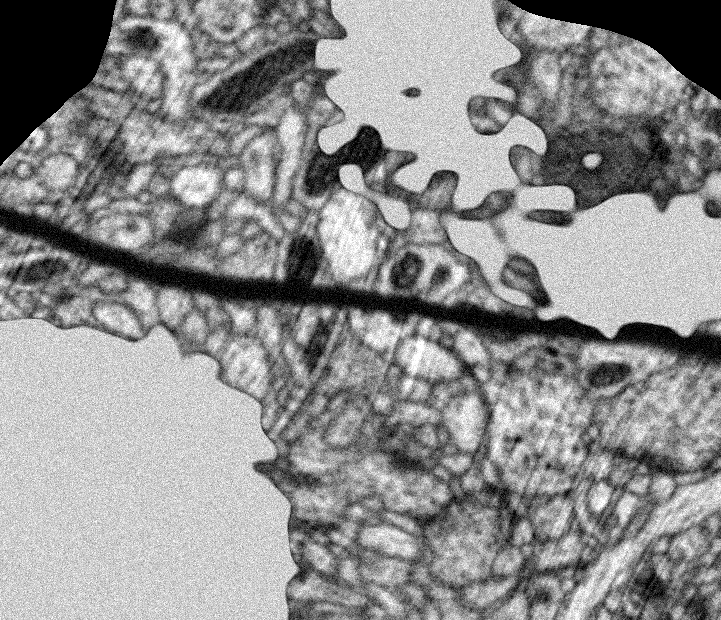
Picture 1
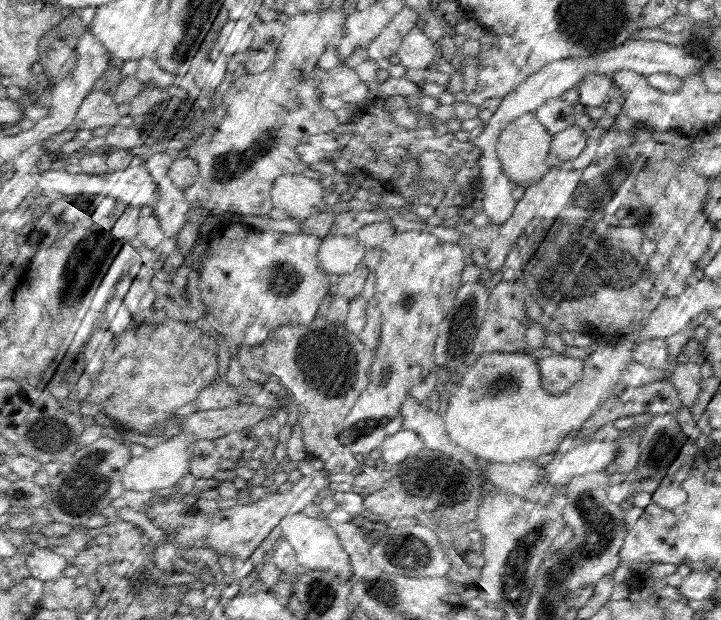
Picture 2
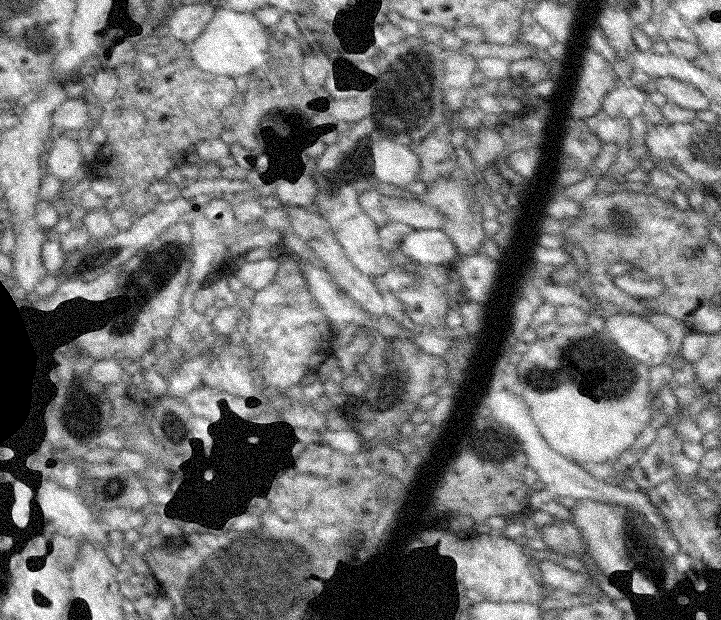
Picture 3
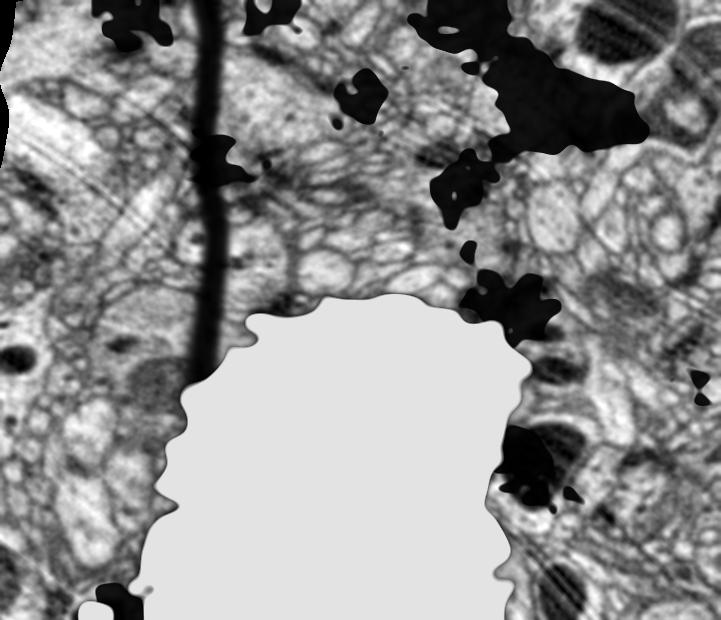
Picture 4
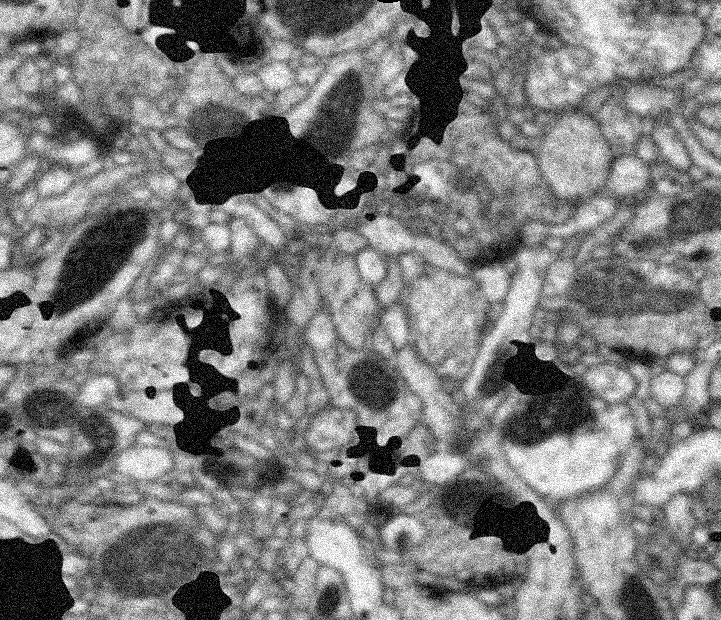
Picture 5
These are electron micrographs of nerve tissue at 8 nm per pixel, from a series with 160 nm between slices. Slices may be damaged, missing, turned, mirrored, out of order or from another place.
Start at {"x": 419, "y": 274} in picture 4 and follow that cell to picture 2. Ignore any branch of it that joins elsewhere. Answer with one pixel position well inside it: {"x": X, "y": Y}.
{"x": 338, "y": 255}

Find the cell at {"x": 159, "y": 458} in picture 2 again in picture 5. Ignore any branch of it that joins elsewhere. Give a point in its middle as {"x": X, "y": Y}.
{"x": 144, "y": 464}

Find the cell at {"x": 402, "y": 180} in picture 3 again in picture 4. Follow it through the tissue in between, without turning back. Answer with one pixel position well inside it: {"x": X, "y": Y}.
{"x": 323, "y": 275}

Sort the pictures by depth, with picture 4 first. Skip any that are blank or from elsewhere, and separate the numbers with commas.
4, 1, 2, 5, 3

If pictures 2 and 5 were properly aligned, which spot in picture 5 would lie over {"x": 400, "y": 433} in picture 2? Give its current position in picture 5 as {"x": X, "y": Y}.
{"x": 442, "y": 449}

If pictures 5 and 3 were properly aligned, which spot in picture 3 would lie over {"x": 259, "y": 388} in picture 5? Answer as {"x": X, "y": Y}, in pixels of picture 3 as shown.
{"x": 319, "y": 390}

